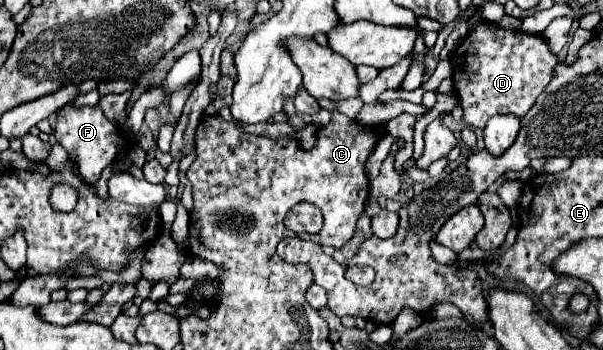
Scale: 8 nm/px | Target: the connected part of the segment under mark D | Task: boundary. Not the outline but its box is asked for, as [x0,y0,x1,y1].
[450,20,558,128]

